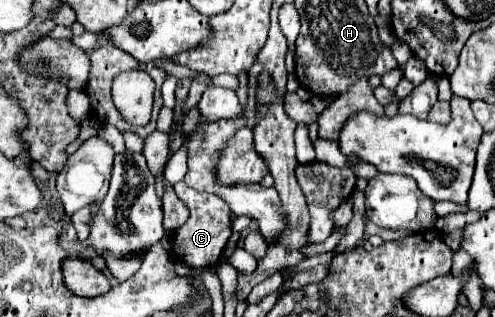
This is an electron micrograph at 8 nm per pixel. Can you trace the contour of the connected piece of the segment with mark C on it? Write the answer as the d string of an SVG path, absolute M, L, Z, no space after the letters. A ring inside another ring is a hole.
M177 182L175 186L177 196L181 198L181 202L191 210L189 220L175 230L175 240L173 240L173 256L175 260L191 266L191 268L201 268L207 264L217 264L223 256L225 244L231 236L231 210L227 208L227 202L217 196L217 194L205 194L205 192L195 192L193 188L187 188L187 184Z

